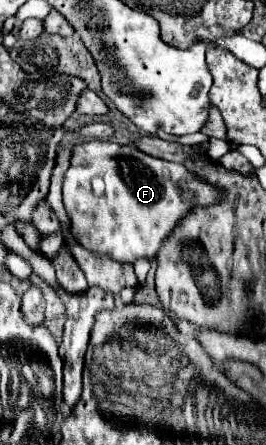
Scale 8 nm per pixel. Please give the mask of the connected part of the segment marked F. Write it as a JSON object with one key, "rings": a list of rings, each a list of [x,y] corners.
{"rings":[[[87,140],[73,148],[61,192],[75,242],[97,256],[109,256],[121,264],[133,264],[139,258],[151,260],[161,248],[165,236],[175,228],[185,212],[193,210],[193,206],[213,204],[221,194],[213,186],[189,174],[181,164],[153,158],[135,146],[117,144],[111,140]]]}

